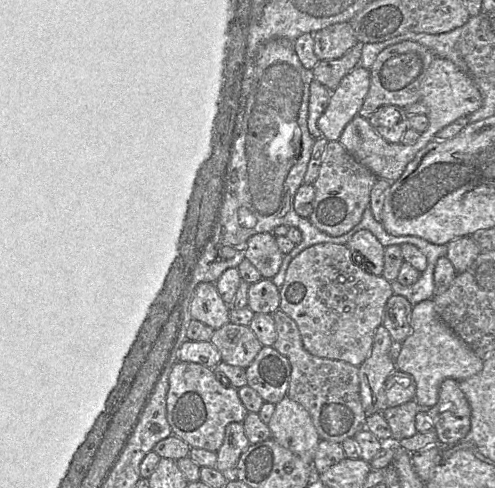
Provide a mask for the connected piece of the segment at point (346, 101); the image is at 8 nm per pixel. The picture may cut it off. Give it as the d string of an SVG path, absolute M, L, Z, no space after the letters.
M354 68L331 92L318 127L328 141L338 141L344 128L358 115L370 85L368 69Z

